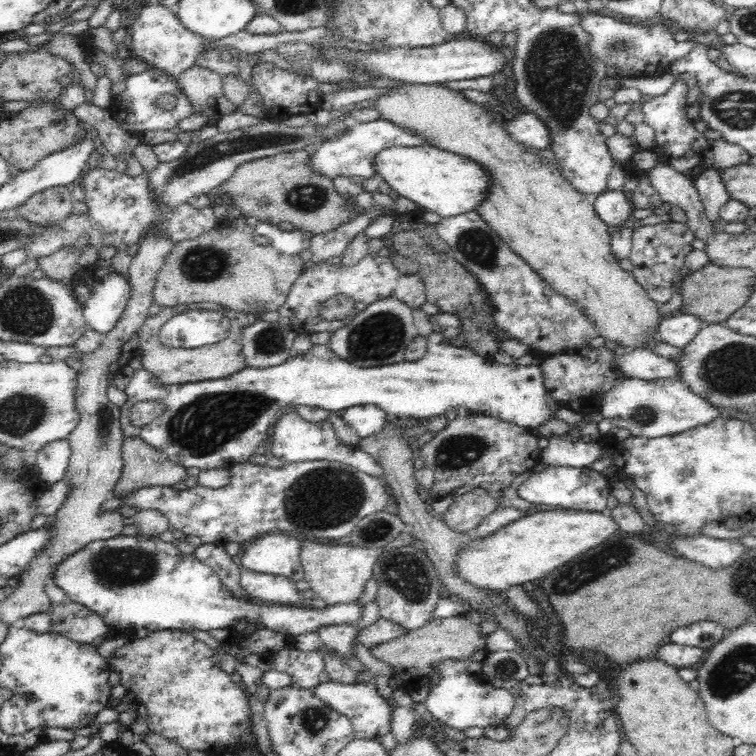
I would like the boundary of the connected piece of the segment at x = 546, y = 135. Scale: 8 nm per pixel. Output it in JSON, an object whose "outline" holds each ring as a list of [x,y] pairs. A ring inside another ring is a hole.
{"outline":[[[532,113],[522,114],[506,124],[510,136],[531,150],[550,148],[552,137],[545,122]]]}

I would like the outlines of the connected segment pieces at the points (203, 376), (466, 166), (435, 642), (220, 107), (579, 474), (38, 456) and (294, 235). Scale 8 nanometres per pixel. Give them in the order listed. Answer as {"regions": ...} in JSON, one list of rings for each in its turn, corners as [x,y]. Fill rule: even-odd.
{"regions":[[[[244,311],[229,313],[233,327],[231,336],[220,340],[218,343],[191,350],[190,348],[170,348],[159,344],[160,337],[158,337],[158,334],[160,328],[162,328],[163,324],[166,324],[166,322],[158,323],[160,314],[162,312],[158,312],[154,316],[148,316],[144,320],[144,324],[139,328],[140,343],[137,348],[138,352],[142,352],[138,356],[142,359],[142,367],[150,371],[162,384],[170,385],[190,383],[198,380],[220,380],[230,376],[230,374],[234,374],[234,372],[240,372],[245,367],[246,359],[244,359],[244,353],[242,353],[241,341],[244,330],[258,320],[258,315]]],[[[432,144],[386,148],[374,158],[374,169],[400,197],[406,197],[427,211],[440,214],[441,218],[476,211],[476,206],[485,200],[489,188],[488,173],[482,165]]],[[[450,616],[450,618],[431,618],[418,630],[400,635],[390,642],[384,642],[370,653],[374,658],[388,663],[394,669],[391,679],[400,683],[401,692],[410,692],[422,686],[432,687],[441,680],[441,675],[433,668],[437,663],[454,659],[467,661],[471,654],[484,653],[487,634],[481,626],[474,624],[465,616]]],[[[195,65],[174,80],[193,105],[194,115],[209,118],[207,125],[216,126],[224,116],[236,112],[225,96],[220,74]]],[[[542,466],[535,469],[528,479],[519,485],[517,494],[532,504],[548,504],[548,506],[563,506],[567,509],[586,512],[603,512],[610,495],[612,479],[602,472],[588,467],[572,468],[566,466]]],[[[68,438],[62,440],[54,440],[43,446],[33,455],[36,460],[39,478],[48,485],[62,480],[69,467],[71,455],[70,443]]],[[[259,221],[253,227],[254,236],[266,236],[278,252],[286,255],[300,254],[309,248],[309,241],[315,234],[306,230],[294,229],[292,231],[281,230],[270,223]]]]}

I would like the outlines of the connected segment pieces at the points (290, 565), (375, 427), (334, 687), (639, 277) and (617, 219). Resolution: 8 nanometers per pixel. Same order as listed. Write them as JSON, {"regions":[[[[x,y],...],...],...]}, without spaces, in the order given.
{"regions":[[[[269,533],[251,541],[241,553],[240,566],[250,572],[282,576],[295,582],[303,579],[301,543],[294,536]]],[[[374,404],[351,406],[340,417],[360,435],[360,438],[378,434],[390,419],[384,410]]],[[[322,682],[310,688],[314,695],[330,705],[332,710],[347,716],[352,721],[356,739],[375,740],[388,751],[398,744],[396,737],[390,731],[390,718],[392,718],[391,700],[384,699],[374,685],[358,682],[357,684],[338,684],[338,682]]],[[[673,220],[658,222],[654,225],[635,225],[632,232],[630,260],[633,264],[632,275],[646,289],[656,305],[672,298],[672,278],[683,268],[686,256],[692,252],[694,231],[686,225]]],[[[607,189],[602,195],[596,198],[594,210],[608,226],[621,228],[633,223],[632,213],[634,208],[628,193]]]]}

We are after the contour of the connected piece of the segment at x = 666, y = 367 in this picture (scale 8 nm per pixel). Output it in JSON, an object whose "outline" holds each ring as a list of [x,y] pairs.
{"outline":[[[646,348],[621,351],[615,366],[628,379],[660,380],[662,378],[674,378],[680,372],[678,365],[671,358],[658,356]]]}

